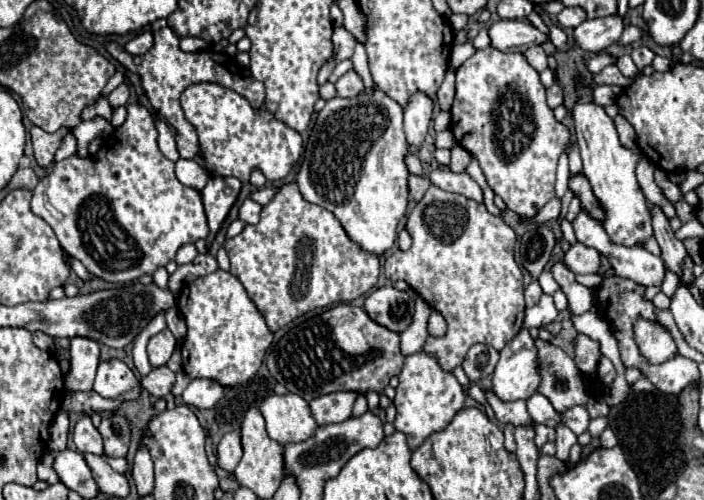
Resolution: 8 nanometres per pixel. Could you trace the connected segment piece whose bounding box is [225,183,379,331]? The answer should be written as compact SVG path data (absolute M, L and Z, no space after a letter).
M287 183L277 191L273 201L263 207L261 221L257 225L247 225L243 233L227 239L225 251L231 259L231 273L243 283L255 307L265 315L271 331L281 329L295 317L317 307L351 303L373 289L379 279L379 257L369 255L369 251L361 251L361 247L349 239L339 219L327 209L305 201L295 183Z

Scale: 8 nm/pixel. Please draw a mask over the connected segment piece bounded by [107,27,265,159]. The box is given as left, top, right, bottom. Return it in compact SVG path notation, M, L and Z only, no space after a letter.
M161 29L155 31L155 45L147 51L147 55L129 55L119 43L115 41L107 41L107 51L123 65L127 67L127 71L141 75L141 85L145 89L145 95L149 97L151 107L165 117L165 121L169 125L173 125L177 129L177 147L183 159L193 159L199 153L199 143L197 143L197 133L195 129L187 123L187 119L183 117L183 109L179 105L179 97L183 93L183 89L191 83L199 83L199 81L209 81L209 83L219 83L223 87L229 87L237 93L241 93L255 109L259 109L265 101L265 87L261 81L243 75L239 63L233 63L233 57L225 55L225 53L217 53L217 51L201 51L201 53L183 53L179 49L179 37L169 29Z

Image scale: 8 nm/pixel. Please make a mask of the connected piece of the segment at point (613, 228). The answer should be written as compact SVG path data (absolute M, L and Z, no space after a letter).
M583 87L579 101L573 109L575 117L575 135L583 159L583 175L589 179L591 191L595 193L605 217L603 227L613 243L625 247L635 247L653 237L649 203L635 179L635 165L639 161L637 149L625 149L619 143L613 119L607 117L603 107L591 103L591 89Z

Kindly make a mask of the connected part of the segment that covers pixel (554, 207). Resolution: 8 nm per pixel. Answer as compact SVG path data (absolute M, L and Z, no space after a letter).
M553 197L553 199L535 215L535 221L537 221L537 223L547 223L549 219L557 219L557 217L559 217L559 211L561 211L561 199Z

